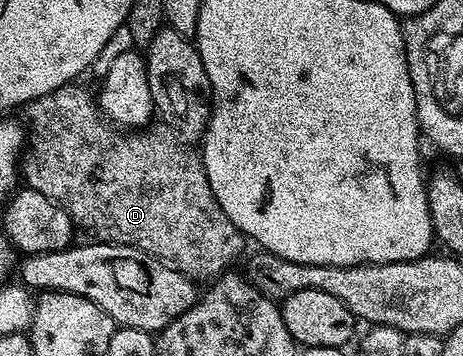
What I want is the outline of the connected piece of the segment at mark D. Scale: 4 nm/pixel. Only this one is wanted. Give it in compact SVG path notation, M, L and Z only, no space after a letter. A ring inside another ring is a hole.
M82 83L65 85L48 95L44 95L40 99L29 101L24 106L24 113L26 113L24 125L28 130L28 148L24 153L25 184L42 195L46 195L48 199L62 207L79 230L87 229L94 236L91 238L97 239L99 242L108 245L136 247L140 251L150 253L156 259L160 259L168 267L180 271L195 283L201 283L201 281L206 280L206 282L209 282L211 279L217 278L219 275L227 272L233 266L230 264L241 255L242 248L248 245L248 241L242 232L234 226L232 219L228 219L228 215L224 215L224 207L220 207L220 203L208 183L208 175L202 166L201 156L195 150L193 153L190 150L193 148L187 142L183 141L176 131L172 131L164 124L154 123L149 127L143 128L141 131L123 131L121 128L115 127L103 116L95 94L93 92L90 94L84 86L78 84Z

